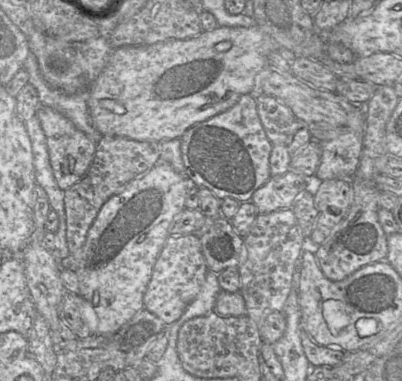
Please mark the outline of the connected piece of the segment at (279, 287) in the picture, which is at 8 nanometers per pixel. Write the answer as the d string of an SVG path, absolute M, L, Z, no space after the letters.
M292 208L268 214L258 214L248 235L243 239L238 271L240 293L246 303L246 315L256 324L270 311L282 312L292 289L295 269L301 261L302 246L307 240L302 234Z

